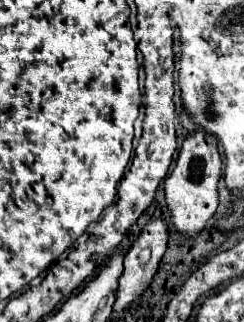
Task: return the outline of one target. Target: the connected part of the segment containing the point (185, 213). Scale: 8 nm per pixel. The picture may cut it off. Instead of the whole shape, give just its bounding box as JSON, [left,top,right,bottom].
[164,130,222,238]

